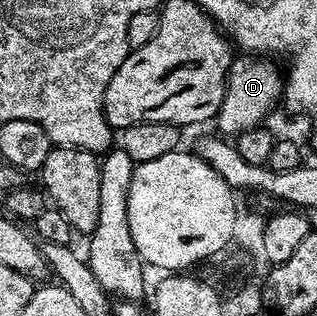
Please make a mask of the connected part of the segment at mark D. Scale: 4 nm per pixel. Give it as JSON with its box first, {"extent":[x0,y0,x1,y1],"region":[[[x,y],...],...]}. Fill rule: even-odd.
{"extent":[216,54,284,138],"region":[[[238,54],[230,61],[230,73],[226,76],[226,93],[216,117],[217,131],[226,138],[236,138],[241,132],[259,127],[262,120],[284,96],[284,76],[270,58],[258,54]]]}

